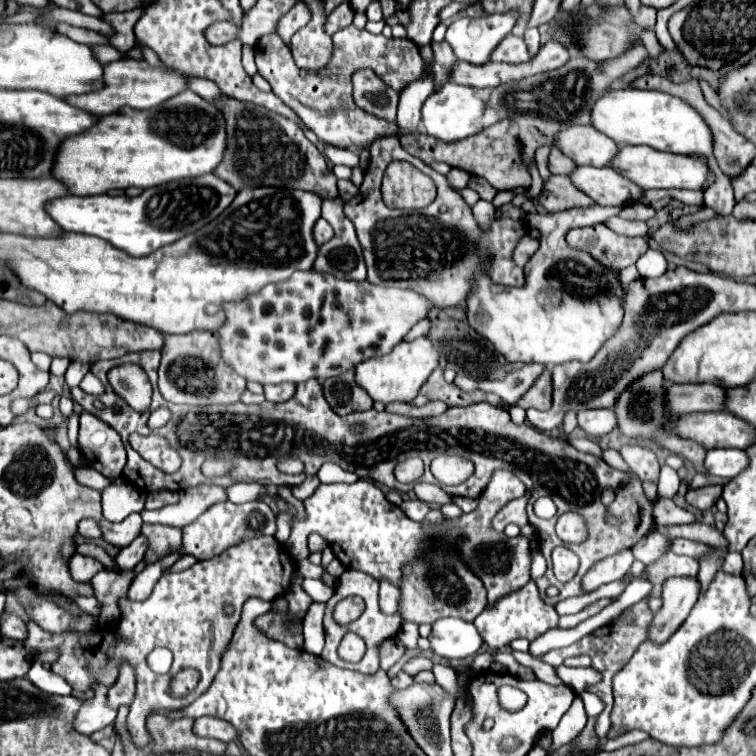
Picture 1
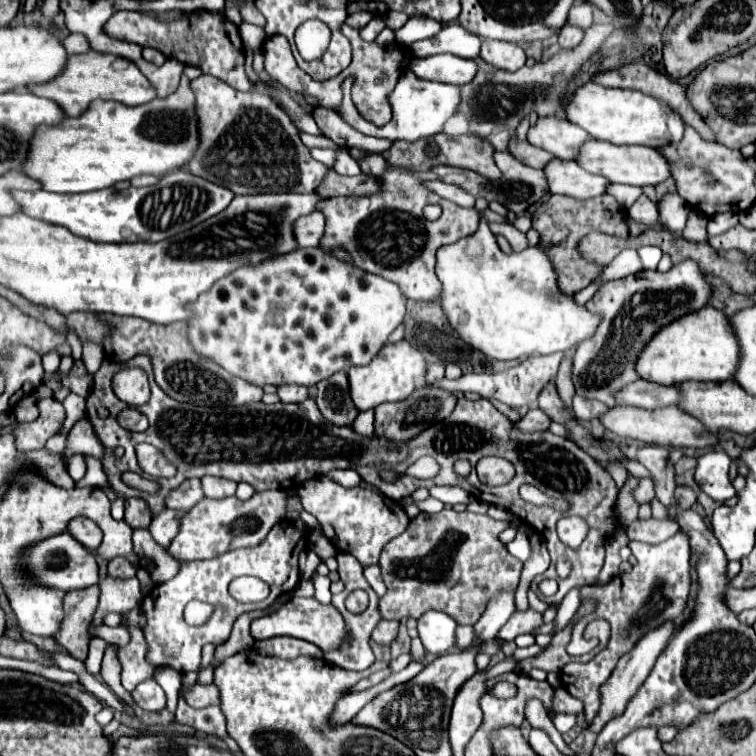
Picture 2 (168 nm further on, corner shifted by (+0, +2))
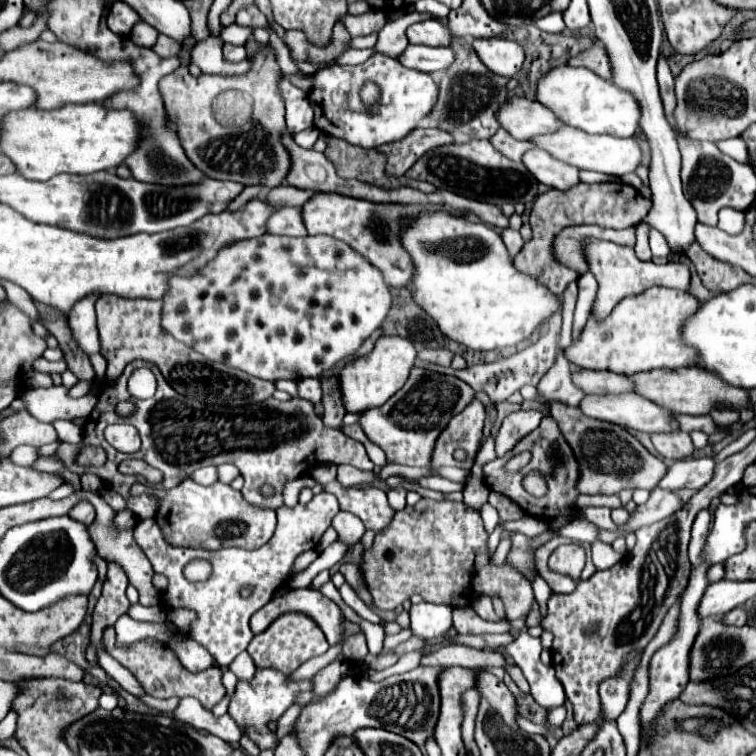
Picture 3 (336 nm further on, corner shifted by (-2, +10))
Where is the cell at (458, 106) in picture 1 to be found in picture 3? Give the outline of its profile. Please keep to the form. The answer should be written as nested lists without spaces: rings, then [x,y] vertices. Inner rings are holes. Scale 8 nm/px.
[[[384,54],[370,56],[358,66],[332,66],[314,74],[314,96],[320,96],[322,116],[316,116],[314,124],[324,134],[342,138],[362,148],[378,148],[388,142],[402,140],[410,130],[418,128],[438,100],[438,82],[424,72],[402,66],[398,60]],[[366,80],[374,80],[380,86],[380,102],[376,108],[366,108],[360,102],[360,88]]]

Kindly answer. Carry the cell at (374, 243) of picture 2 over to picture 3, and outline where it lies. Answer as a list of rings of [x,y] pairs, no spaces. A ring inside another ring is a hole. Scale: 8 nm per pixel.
[[[318,192],[304,204],[304,222],[308,234],[328,234],[346,242],[350,248],[362,254],[370,264],[374,264],[390,286],[398,288],[398,286],[410,286],[410,282],[414,280],[414,264],[410,262],[410,254],[406,254],[400,238],[402,230],[410,228],[420,214],[440,212],[440,210],[456,214],[458,218],[470,214],[470,210],[458,210],[452,208],[450,204],[418,204],[418,206],[376,204],[370,200],[358,200],[342,194]]]

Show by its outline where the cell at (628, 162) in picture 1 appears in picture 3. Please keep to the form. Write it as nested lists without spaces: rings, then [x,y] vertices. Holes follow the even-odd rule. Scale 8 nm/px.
[[[560,128],[554,134],[546,134],[546,136],[536,136],[530,142],[534,142],[538,148],[544,148],[546,152],[550,152],[556,158],[562,158],[564,162],[578,166],[582,170],[594,170],[594,172],[602,172],[602,174],[610,174],[610,176],[624,176],[634,172],[640,162],[642,162],[642,150],[636,144],[634,138],[614,138],[614,136],[600,136],[600,134],[588,134],[582,132],[578,128]]]

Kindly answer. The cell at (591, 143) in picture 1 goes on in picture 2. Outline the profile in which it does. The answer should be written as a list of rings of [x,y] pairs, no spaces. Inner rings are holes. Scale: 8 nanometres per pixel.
[[[554,116],[538,118],[538,122],[530,126],[526,134],[526,140],[532,146],[544,148],[556,158],[564,160],[574,160],[576,152],[588,138],[590,138],[588,132],[582,130],[580,126],[568,122],[566,118],[554,118]]]

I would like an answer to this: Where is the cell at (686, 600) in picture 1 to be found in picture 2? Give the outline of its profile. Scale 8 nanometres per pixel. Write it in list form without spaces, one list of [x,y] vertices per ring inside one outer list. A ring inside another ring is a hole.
[[[666,622],[664,626],[648,632],[648,634],[636,644],[634,650],[630,650],[628,654],[624,654],[624,656],[618,660],[618,664],[616,664],[614,672],[610,674],[610,678],[600,686],[600,712],[598,712],[596,718],[588,724],[586,730],[598,734],[612,718],[616,718],[616,716],[620,716],[620,714],[624,712],[626,704],[628,704],[630,698],[636,694],[636,690],[638,690],[640,684],[644,682],[644,678],[648,678],[648,674],[650,674],[650,670],[652,670],[658,654],[666,648],[666,644],[668,644],[668,640],[670,640],[670,636],[672,636],[672,632],[674,632],[672,628],[674,628],[672,622]]]

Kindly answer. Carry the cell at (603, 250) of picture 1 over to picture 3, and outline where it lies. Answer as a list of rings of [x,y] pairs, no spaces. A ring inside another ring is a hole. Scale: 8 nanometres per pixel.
[[[606,182],[606,184],[578,184],[572,190],[546,190],[542,192],[530,212],[530,226],[532,226],[532,238],[524,244],[524,248],[516,254],[514,266],[520,272],[526,272],[534,278],[538,278],[542,284],[550,286],[554,294],[562,296],[566,286],[574,282],[580,274],[562,266],[558,260],[554,260],[554,238],[560,230],[566,226],[578,226],[578,224],[598,224],[604,228],[630,228],[638,226],[644,216],[650,210],[650,200],[644,198],[638,190],[634,190],[628,184],[622,182]]]

